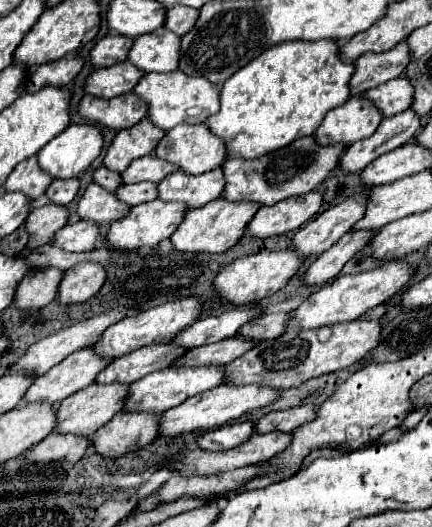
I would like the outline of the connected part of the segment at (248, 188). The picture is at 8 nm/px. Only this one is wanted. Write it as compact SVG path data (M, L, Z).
M313 136L297 138L291 146L265 154L263 158L253 158L251 162L243 158L229 158L223 164L225 170L225 192L223 196L231 202L235 200L253 200L265 206L281 202L291 196L303 196L313 192L339 164L339 158L347 146L319 146Z

